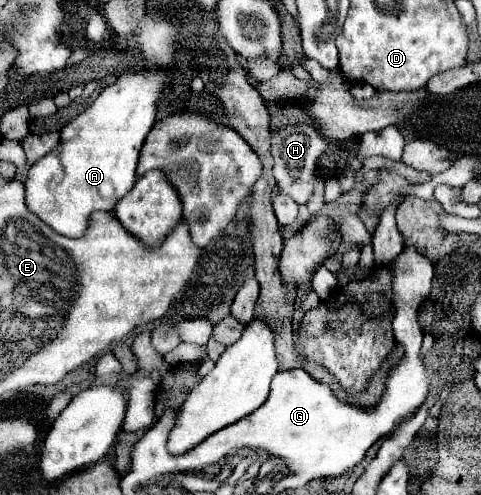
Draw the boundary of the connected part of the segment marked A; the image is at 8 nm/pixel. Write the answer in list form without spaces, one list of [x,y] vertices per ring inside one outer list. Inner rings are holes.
[[[151,16],[151,22],[143,26],[137,34],[137,42],[141,48],[141,56],[147,60],[147,68],[141,72],[125,72],[115,86],[107,86],[101,90],[101,94],[73,120],[69,120],[61,130],[61,150],[59,152],[49,152],[41,160],[37,160],[27,174],[25,180],[25,204],[27,210],[35,216],[39,216],[47,226],[51,226],[55,232],[70,237],[81,237],[87,226],[88,218],[95,210],[113,210],[115,208],[115,198],[123,198],[135,184],[137,174],[137,162],[139,162],[139,152],[141,146],[155,122],[155,112],[157,112],[157,100],[159,94],[165,90],[167,76],[165,70],[167,66],[173,64],[175,52],[171,46],[177,30],[173,22],[167,22],[161,16]]]

